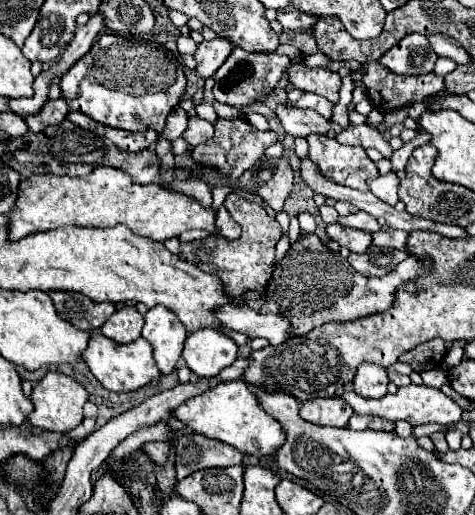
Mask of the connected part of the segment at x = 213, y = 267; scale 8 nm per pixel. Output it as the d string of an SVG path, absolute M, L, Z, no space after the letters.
M236 192L226 196L224 206L232 214L236 222L242 226L242 234L238 240L226 240L220 236L208 236L204 240L194 240L194 242L182 242L180 252L182 256L196 264L200 270L216 274L224 282L224 290L230 296L242 296L244 292L258 292L262 296L266 282L272 276L272 262L274 262L274 246L282 236L282 228L276 218L268 216L268 212L254 202L248 202L240 198Z

